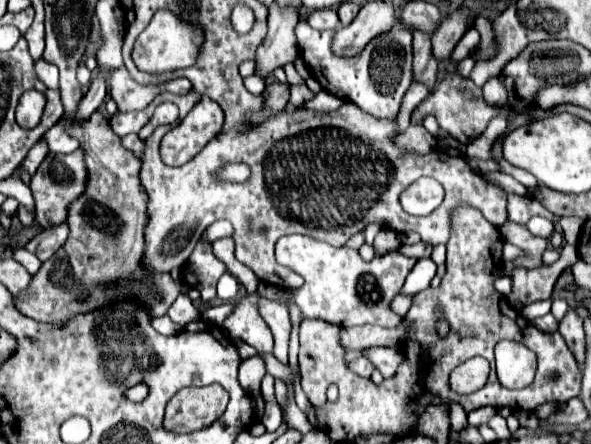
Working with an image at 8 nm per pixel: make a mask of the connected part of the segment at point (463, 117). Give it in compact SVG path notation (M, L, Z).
M450 73L444 81L440 81L440 85L414 109L412 113L412 125L422 125L424 117L434 115L440 123L440 127L444 131L448 131L450 135L456 135L458 141L462 143L470 143L472 139L476 139L488 125L488 121L498 113L498 109L492 109L490 105L486 105L482 91L470 81L470 79L462 79L456 73Z

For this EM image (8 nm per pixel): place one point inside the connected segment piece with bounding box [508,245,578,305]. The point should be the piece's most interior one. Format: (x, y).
(530, 285)

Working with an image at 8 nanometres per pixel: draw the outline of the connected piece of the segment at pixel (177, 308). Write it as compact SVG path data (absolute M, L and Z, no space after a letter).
M180 295L180 297L174 301L174 305L168 309L168 315L170 315L170 319L172 319L174 323L178 323L180 327L184 327L184 325L190 323L190 321L200 319L198 309L192 305L192 301L190 301L188 295Z

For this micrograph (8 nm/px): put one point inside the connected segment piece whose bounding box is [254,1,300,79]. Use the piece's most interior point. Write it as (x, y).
(279, 46)

